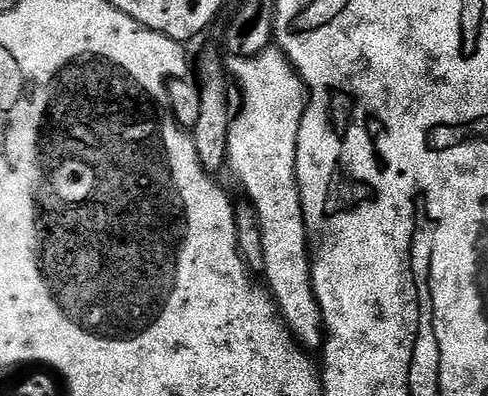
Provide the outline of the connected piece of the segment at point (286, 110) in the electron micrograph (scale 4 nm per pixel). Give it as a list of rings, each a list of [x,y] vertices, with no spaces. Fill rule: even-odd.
[[[271,46],[258,56],[245,57],[246,68],[232,72],[232,80],[238,83],[242,91],[242,105],[237,105],[230,118],[228,130],[228,150],[226,162],[228,172],[238,179],[240,187],[246,191],[245,199],[258,216],[258,229],[264,248],[264,266],[262,273],[265,285],[278,307],[279,315],[286,323],[290,333],[299,345],[307,351],[319,351],[324,343],[322,311],[315,298],[314,284],[311,281],[309,249],[306,243],[306,227],[300,202],[300,190],[296,178],[296,150],[298,149],[298,130],[302,121],[304,107],[304,85],[298,73],[290,65],[281,48]]]

